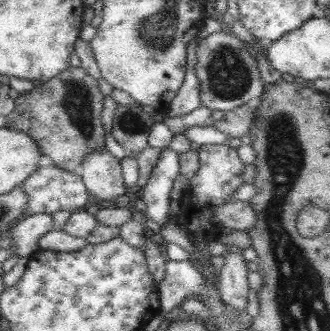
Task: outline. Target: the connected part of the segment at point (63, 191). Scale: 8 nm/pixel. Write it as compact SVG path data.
M48 161L20 186L29 197L26 216L56 211L73 214L90 201L91 193L79 171L66 171Z

